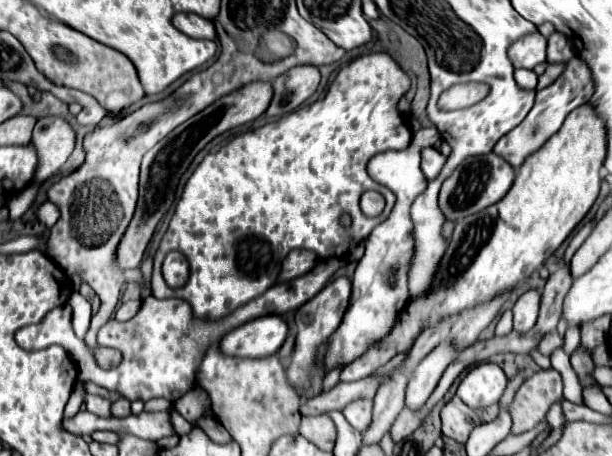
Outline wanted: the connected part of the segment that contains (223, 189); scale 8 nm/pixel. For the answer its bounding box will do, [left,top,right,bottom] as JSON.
[151,53,413,321]

